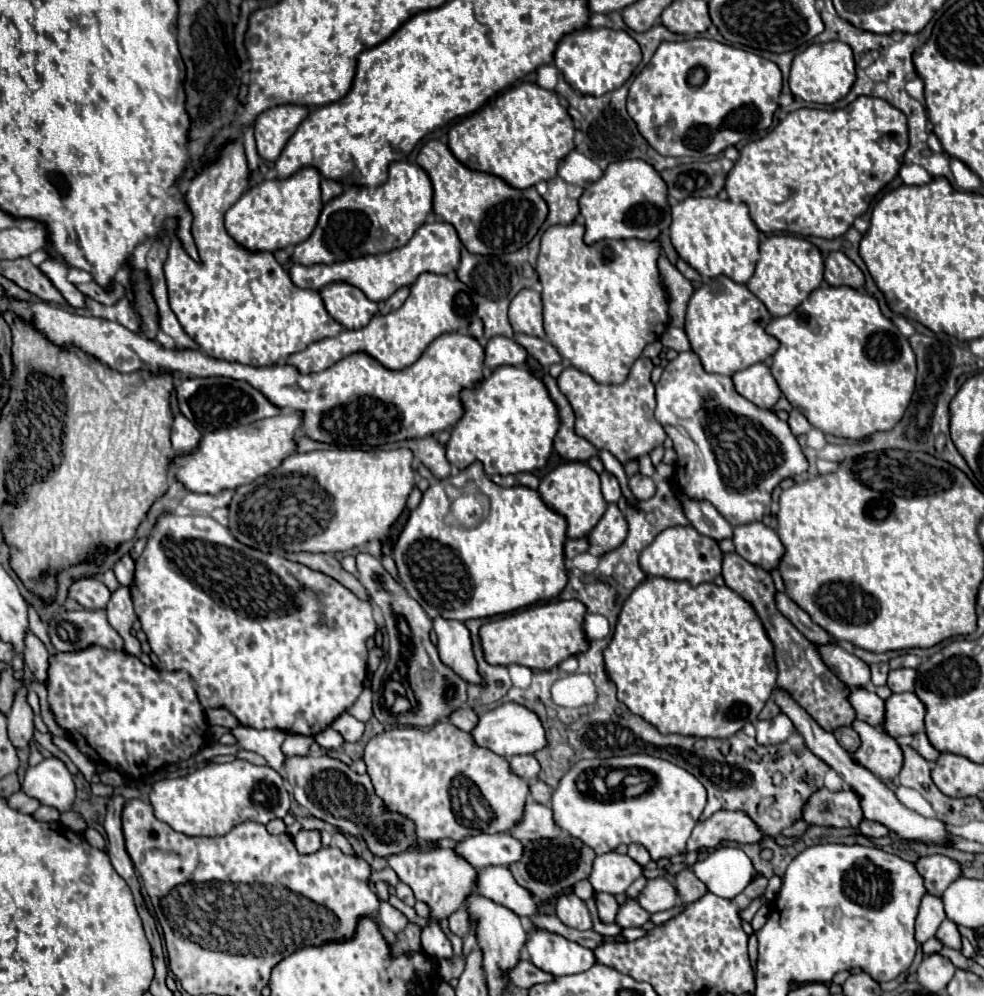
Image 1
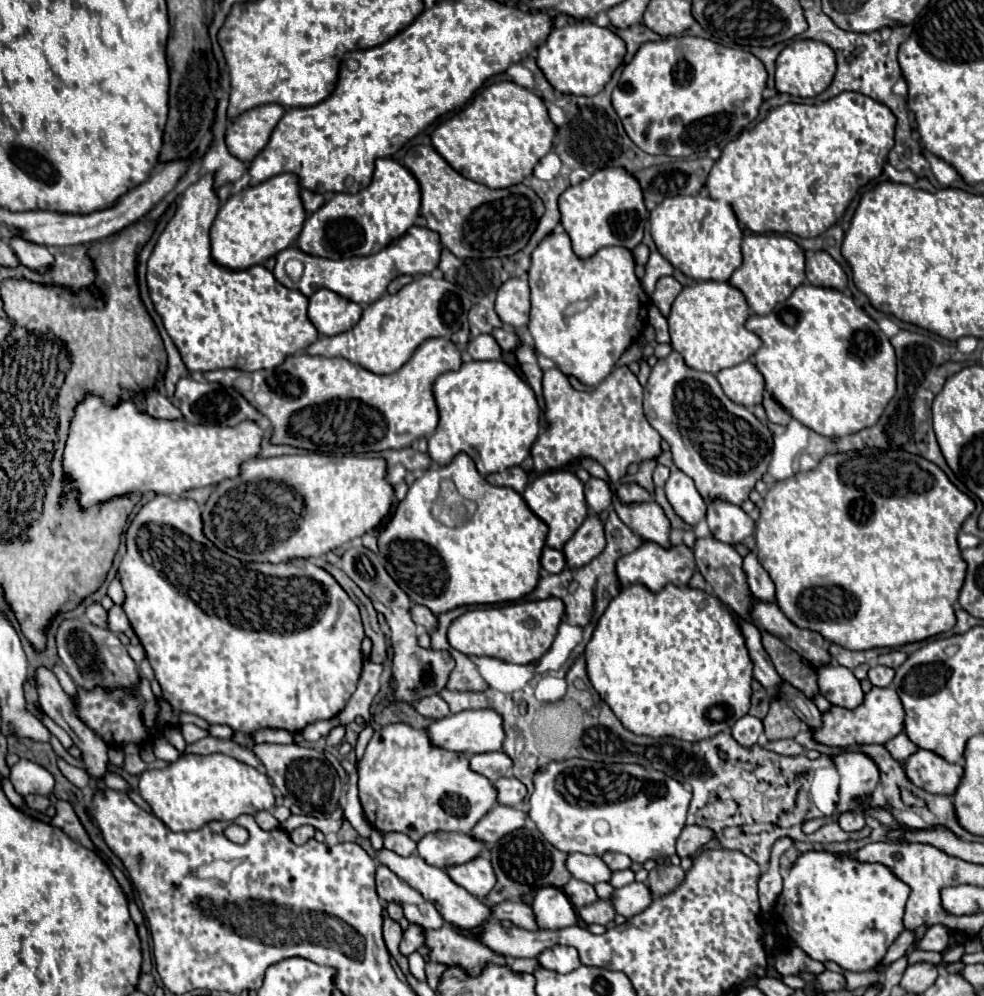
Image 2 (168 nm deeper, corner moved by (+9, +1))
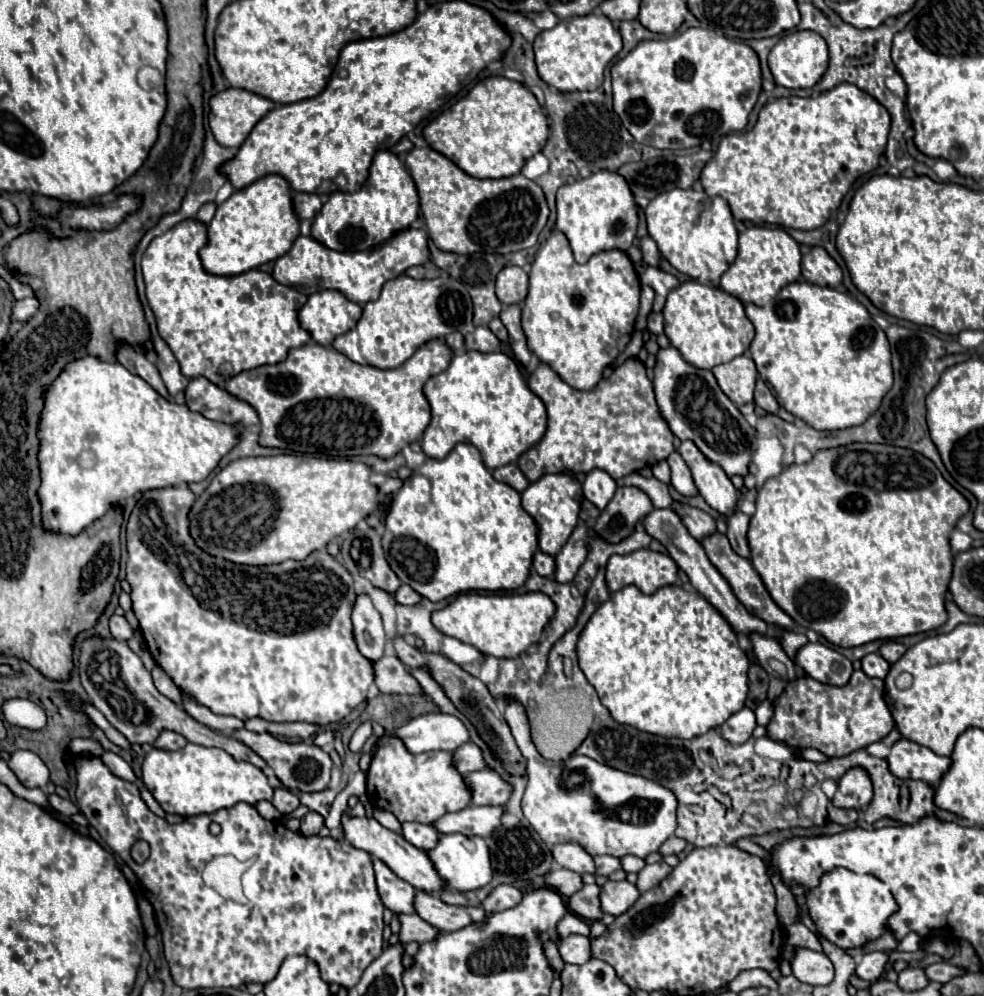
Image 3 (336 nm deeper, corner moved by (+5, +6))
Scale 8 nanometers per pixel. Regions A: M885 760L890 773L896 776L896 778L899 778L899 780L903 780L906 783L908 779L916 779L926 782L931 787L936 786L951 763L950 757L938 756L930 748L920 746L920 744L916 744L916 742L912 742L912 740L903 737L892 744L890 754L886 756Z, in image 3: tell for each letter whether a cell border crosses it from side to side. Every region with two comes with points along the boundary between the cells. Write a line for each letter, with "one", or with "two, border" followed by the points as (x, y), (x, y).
A: one

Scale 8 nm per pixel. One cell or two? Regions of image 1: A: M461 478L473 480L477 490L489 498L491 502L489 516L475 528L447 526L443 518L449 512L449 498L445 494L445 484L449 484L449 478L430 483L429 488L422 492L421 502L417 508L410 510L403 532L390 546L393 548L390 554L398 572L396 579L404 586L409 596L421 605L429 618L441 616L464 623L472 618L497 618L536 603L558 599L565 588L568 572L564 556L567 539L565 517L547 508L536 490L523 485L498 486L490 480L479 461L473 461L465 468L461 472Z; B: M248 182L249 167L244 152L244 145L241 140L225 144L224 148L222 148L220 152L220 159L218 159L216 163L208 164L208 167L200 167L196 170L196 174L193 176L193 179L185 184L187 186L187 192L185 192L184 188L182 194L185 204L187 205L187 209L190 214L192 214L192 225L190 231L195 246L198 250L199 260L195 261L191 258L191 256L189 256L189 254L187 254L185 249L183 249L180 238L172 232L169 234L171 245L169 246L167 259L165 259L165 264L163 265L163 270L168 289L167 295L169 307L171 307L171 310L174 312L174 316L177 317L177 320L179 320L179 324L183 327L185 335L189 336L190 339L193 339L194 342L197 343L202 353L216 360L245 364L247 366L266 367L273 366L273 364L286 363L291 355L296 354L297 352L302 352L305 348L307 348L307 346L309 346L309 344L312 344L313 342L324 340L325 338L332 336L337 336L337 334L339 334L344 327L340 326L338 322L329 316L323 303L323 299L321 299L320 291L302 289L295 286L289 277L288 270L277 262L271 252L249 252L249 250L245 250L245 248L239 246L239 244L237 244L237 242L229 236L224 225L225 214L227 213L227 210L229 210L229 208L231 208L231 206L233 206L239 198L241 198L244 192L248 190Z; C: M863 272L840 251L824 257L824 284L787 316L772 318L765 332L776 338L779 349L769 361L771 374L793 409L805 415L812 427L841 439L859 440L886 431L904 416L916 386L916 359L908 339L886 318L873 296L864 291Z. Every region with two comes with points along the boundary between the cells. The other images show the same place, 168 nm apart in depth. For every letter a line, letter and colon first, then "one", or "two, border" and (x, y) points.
A: one
B: one
C: two, border (824, 284), (844, 285), (863, 291)

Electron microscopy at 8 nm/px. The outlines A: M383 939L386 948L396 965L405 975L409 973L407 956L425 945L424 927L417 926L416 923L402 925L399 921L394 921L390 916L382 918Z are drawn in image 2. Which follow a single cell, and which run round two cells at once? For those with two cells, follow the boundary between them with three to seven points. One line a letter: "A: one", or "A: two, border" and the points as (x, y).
A: two, border (404, 927), (398, 944), (399, 950), (406, 956)

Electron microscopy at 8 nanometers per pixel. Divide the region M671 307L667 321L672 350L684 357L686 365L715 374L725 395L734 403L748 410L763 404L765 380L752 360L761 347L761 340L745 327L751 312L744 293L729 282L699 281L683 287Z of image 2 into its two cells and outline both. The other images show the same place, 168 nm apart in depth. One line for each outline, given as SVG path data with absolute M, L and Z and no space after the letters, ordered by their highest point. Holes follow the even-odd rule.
M707 280L685 286L671 307L667 321L672 350L678 351L686 365L696 371L718 374L722 369L751 360L761 347L760 337L745 327L751 317L748 301L729 282Z
M747 360L735 367L727 367L715 374L725 395L734 403L744 405L748 410L763 404L765 380L756 368L754 360Z

